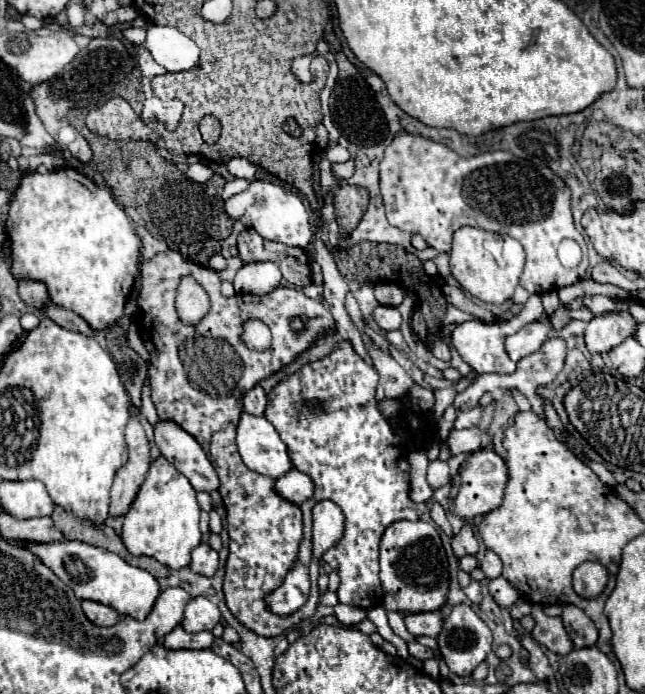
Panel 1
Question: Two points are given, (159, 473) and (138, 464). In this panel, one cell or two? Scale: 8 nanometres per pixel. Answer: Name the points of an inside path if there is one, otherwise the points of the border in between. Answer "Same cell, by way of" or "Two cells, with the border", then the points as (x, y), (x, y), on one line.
Two cells, with the border (124, 516), (129, 512), (133, 501), (137, 498), (137, 493), (145, 482), (152, 460)

